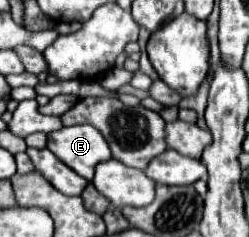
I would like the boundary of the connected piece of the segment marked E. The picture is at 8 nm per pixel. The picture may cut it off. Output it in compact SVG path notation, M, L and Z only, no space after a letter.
M91 124L61 128L47 136L47 148L85 180L93 178L99 162L111 158L107 140Z

